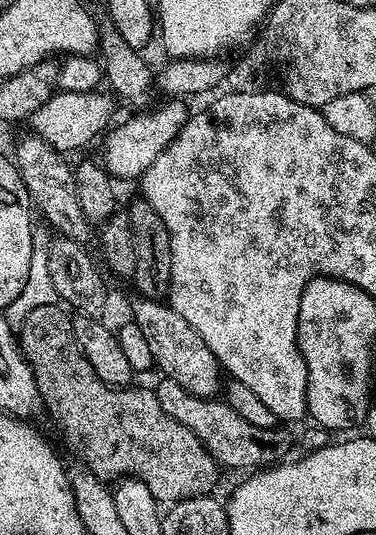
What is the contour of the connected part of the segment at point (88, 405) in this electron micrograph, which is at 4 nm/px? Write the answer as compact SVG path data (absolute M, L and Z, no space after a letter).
M56 303L29 311L23 324L18 326L17 336L23 357L33 371L33 379L37 379L37 391L43 400L43 409L51 416L52 423L59 428L68 451L83 464L80 466L108 483L124 477L141 479L160 503L174 503L185 497L210 494L214 490L211 488L219 481L221 466L199 442L197 435L193 435L189 427L177 423L177 419L161 411L161 403L157 403L154 388L116 387L97 379L97 371L89 367L89 359L85 359L75 342L74 331L72 314L62 304Z

